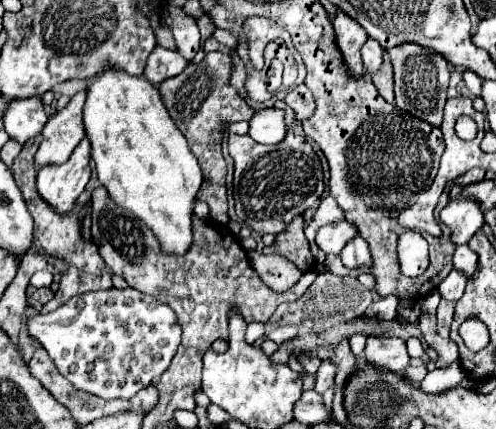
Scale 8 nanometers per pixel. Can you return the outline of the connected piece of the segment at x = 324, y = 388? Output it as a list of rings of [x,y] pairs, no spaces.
[[[324,361],[316,373],[316,385],[314,391],[318,391],[318,395],[322,395],[324,399],[324,407],[328,413],[332,413],[332,395],[334,395],[334,375],[336,375],[336,367],[328,361]]]

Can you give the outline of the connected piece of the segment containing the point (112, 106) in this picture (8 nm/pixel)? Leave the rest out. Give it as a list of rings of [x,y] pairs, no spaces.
[[[102,73],[102,77],[86,81],[88,97],[84,105],[84,125],[86,137],[92,143],[92,159],[96,165],[98,181],[106,187],[110,199],[122,207],[130,209],[140,221],[144,221],[160,243],[162,255],[184,257],[194,241],[192,217],[196,195],[202,187],[202,171],[198,161],[192,157],[186,137],[178,131],[168,109],[162,103],[158,89],[142,75],[130,77],[128,73]]]

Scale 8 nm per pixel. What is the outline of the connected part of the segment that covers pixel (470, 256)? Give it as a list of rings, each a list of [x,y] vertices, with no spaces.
[[[460,245],[454,253],[454,269],[464,271],[468,277],[474,273],[476,261],[478,261],[478,255],[472,249],[468,249],[468,245]]]

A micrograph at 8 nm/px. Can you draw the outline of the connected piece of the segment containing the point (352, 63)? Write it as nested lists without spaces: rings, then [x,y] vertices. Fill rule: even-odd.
[[[338,11],[334,19],[334,33],[336,33],[336,47],[342,53],[342,61],[344,61],[348,75],[354,79],[362,77],[364,67],[362,67],[360,49],[368,39],[366,31],[356,21],[346,17],[346,13]]]

